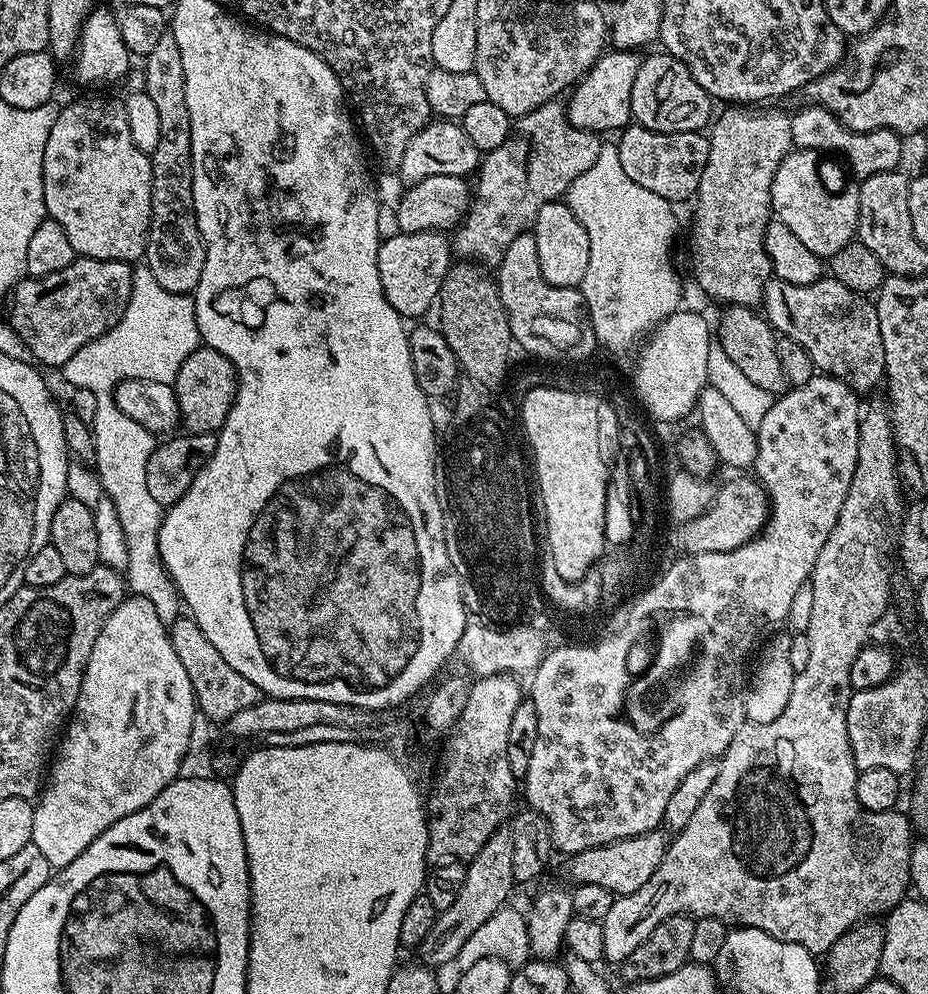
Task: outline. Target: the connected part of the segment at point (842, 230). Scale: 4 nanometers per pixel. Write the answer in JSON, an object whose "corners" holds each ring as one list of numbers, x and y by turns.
{"corners":[[796,148,788,153,778,166,772,183,772,214,782,222,809,250,821,258,830,258,842,246,857,239,860,226,859,187,844,188,841,192,828,192,820,177,821,157,814,150]]}

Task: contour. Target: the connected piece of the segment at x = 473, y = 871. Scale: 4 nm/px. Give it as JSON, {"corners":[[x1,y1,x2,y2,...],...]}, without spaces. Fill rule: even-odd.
{"corners":[[501,830,489,838,486,846,478,850,473,860,467,861,466,882,462,882,458,898,454,898,454,903,446,906,446,910,437,915,430,934,426,934,426,938,418,946,421,956,419,959,425,965,448,964,451,960,453,963,459,957,462,946,470,942,474,930,478,930,478,926,488,924,494,913,509,903,508,895,517,883,514,878,514,862,510,859,513,851,511,831]]}

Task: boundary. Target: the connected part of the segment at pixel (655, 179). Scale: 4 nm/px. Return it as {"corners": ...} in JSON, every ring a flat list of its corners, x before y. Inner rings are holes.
{"corners":[[632,122,619,136,620,140,617,139,615,145,622,170,626,170,628,177,638,182,638,186,646,186,646,190,669,202,691,201,695,197,710,154,708,136,704,132,655,132]]}

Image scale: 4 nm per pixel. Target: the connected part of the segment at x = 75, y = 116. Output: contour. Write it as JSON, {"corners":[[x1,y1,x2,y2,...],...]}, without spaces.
{"corners":[[119,99,76,100,60,108,54,126,50,126,50,138,46,138,42,178,44,211,66,230,66,238,70,238,70,246,74,246,77,257,129,262,143,257,152,217,152,162,149,153,134,146,130,122,126,122,126,110]]}

